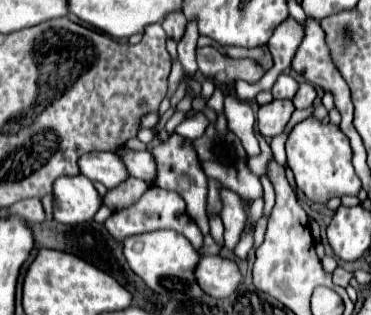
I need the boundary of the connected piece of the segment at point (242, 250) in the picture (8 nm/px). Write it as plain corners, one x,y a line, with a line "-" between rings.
242,233
242,239
240,239
240,243
236,245
236,251
234,251
234,255
240,259
240,261
244,261
246,259
246,255
248,255
248,251
252,249
252,245
254,245
254,237
250,235
250,233

